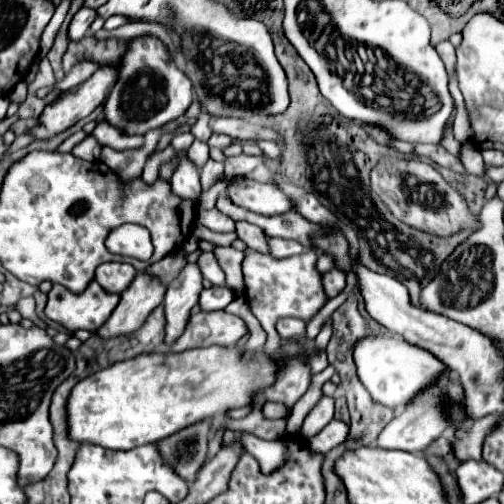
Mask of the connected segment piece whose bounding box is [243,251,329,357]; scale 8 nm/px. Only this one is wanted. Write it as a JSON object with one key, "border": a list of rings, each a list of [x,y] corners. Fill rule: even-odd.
{"border":[[[307,251],[287,259],[271,259],[271,255],[251,253],[243,261],[243,275],[245,275],[245,289],[247,289],[247,301],[251,305],[251,311],[267,333],[267,343],[263,351],[271,357],[279,357],[279,345],[281,345],[281,337],[275,331],[277,319],[295,317],[307,323],[329,301],[321,283],[321,273],[317,271],[315,251]]]}

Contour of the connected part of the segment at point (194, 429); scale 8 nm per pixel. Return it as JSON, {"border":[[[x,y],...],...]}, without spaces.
{"border":[[[209,421],[195,423],[159,443],[163,457],[183,475],[189,483],[195,481],[195,473],[201,469],[201,463],[207,455],[209,439]]]}

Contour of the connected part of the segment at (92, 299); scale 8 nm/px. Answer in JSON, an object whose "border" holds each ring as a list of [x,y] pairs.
{"border":[[[91,281],[83,293],[71,293],[63,285],[53,283],[45,315],[63,325],[67,331],[95,331],[107,321],[117,303],[119,295],[103,291],[95,281]]]}

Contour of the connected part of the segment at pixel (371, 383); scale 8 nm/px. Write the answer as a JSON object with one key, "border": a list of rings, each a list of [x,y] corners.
{"border":[[[399,337],[361,339],[355,347],[353,357],[357,363],[357,375],[363,387],[377,403],[389,409],[407,407],[407,403],[415,401],[425,389],[435,387],[441,381],[441,377],[447,373],[447,365],[441,363],[435,355],[431,355],[429,351],[423,351],[421,347],[405,343]]]}

